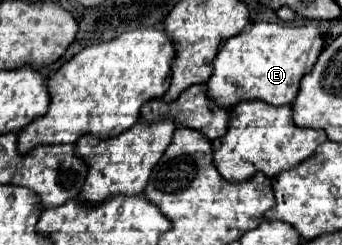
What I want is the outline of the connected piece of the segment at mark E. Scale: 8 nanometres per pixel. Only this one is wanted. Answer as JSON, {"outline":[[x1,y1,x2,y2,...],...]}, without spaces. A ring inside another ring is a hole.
{"outline":[[257,22,229,38,217,52,207,94,223,108,231,108,243,100,263,100,275,106,291,104,299,92,301,78,313,70,323,44,325,40,315,24,291,26,285,22]]}

